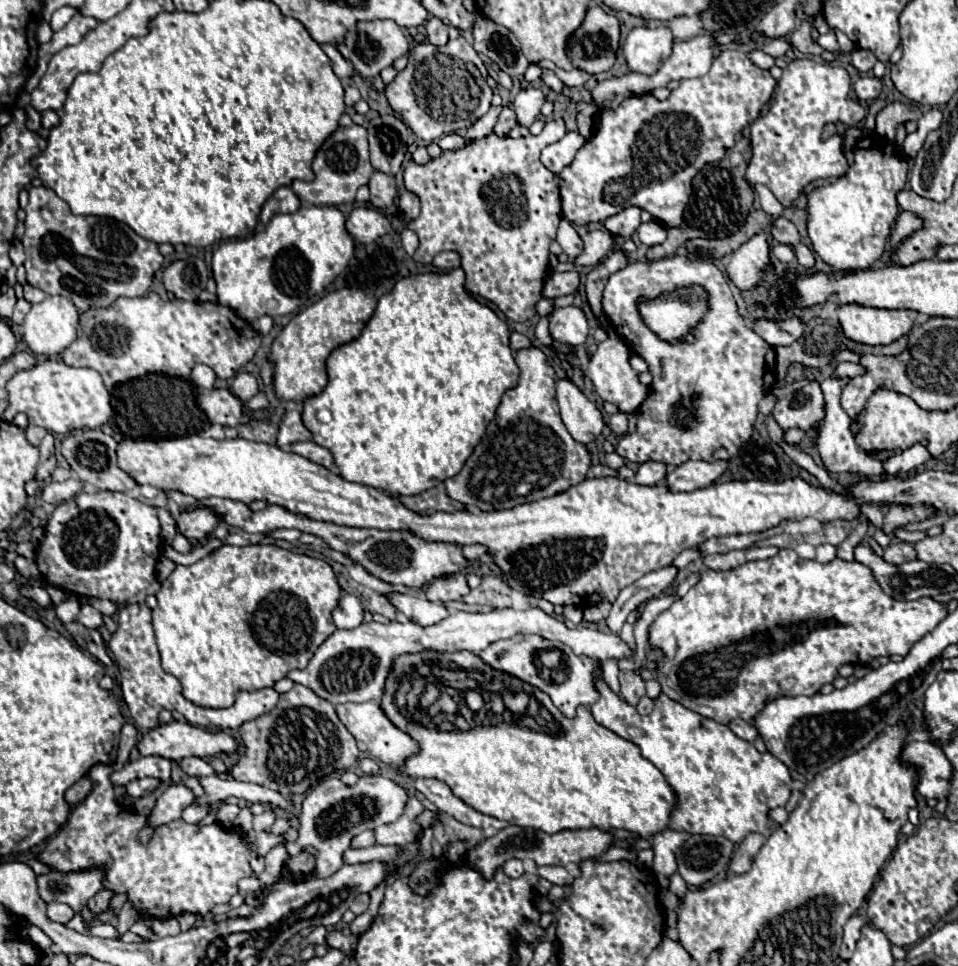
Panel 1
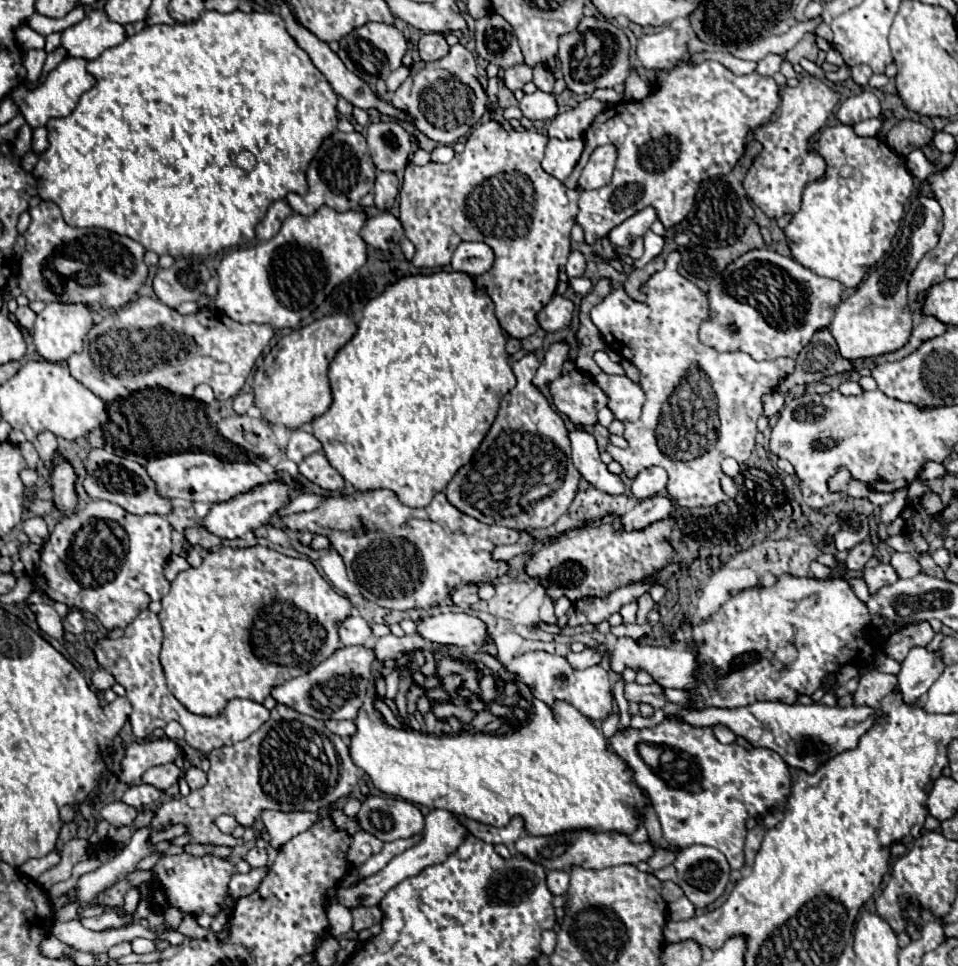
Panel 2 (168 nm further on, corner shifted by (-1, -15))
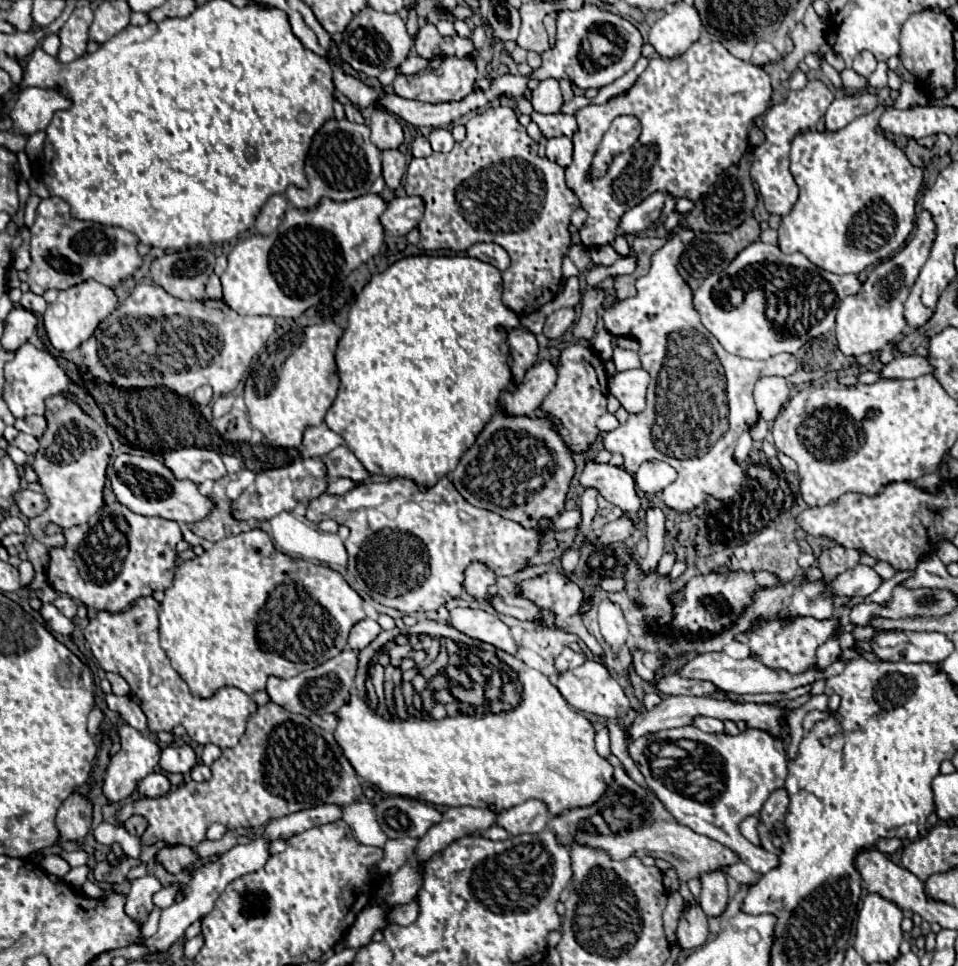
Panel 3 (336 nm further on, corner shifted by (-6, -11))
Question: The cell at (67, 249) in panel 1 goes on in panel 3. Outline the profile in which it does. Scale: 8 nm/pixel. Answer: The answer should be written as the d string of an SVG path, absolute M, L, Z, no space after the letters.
M47 197L39 203L35 223L29 231L31 265L27 269L27 283L35 295L43 295L47 289L69 289L89 279L115 289L143 265L143 259L137 253L137 235L121 227L105 227L99 223L73 219L67 203L59 197Z

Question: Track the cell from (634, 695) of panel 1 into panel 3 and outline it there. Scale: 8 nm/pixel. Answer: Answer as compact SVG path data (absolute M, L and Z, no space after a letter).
M667 675L655 681L655 687L663 695L717 695L717 687L697 679L683 679L679 675Z

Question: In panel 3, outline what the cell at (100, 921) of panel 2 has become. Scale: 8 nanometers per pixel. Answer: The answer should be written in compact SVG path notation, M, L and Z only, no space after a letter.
M141 877L141 879L135 879L131 883L131 891L127 895L127 901L125 901L125 913L137 921L139 925L143 925L149 917L149 913L153 911L153 893L157 893L161 889L161 883L157 877Z

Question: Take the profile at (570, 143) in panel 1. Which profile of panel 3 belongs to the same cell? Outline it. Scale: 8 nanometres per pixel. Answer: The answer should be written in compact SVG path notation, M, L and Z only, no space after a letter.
M553 137L547 141L547 159L567 169L573 163L573 141L569 137Z

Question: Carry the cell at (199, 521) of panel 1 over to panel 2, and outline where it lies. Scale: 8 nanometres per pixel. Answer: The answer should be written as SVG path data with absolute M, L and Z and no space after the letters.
M298 481L264 483L262 487L254 487L254 491L246 491L246 495L236 495L234 499L230 499L230 503L216 503L210 509L208 517L202 519L202 525L206 531L210 531L212 535L216 535L220 539L242 537L248 531L254 531L266 523L272 523L278 517L276 513L290 501L290 493L298 487L300 487Z

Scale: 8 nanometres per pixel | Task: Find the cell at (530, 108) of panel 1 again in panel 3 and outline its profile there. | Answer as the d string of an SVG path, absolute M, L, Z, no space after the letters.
M543 79L531 93L531 103L537 113L559 113L563 105L561 89L555 79Z

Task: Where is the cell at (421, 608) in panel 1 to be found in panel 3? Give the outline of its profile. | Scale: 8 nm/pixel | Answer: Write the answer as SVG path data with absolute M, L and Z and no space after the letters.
M453 609L447 621L457 631L465 633L471 639L495 645L501 651L515 653L517 645L509 633L509 627L499 621L497 615L491 615L481 609Z

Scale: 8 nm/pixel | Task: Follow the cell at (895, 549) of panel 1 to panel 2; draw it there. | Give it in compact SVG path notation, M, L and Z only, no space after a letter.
M880 563L880 565L872 567L872 569L864 569L862 579L864 579L864 583L868 585L870 595L874 595L874 593L876 593L880 587L894 583L894 581L898 579L898 575L896 575L896 571L894 571L890 565Z

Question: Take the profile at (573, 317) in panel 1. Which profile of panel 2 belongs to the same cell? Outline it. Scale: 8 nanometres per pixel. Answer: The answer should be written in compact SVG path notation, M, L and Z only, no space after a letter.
M562 341L550 345L550 349L544 355L542 367L538 367L538 371L536 371L534 379L532 379L532 383L538 389L546 387L548 383L552 383L562 373L562 365L564 365L564 361L568 357L568 349L570 349L568 343L562 343Z

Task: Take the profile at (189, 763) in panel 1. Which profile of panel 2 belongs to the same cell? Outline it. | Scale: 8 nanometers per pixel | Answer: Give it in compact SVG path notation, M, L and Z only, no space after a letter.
M194 765L184 771L184 779L190 785L190 789L200 789L206 785L206 773Z

